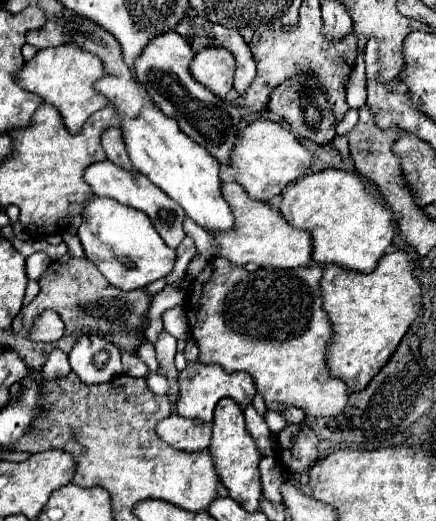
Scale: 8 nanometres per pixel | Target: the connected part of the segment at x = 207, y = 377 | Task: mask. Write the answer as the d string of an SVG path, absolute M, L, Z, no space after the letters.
M199 362L189 364L183 372L179 372L179 388L181 388L181 398L177 402L177 414L185 416L185 418L197 418L201 422L213 420L213 410L221 398L231 398L245 410L253 402L253 396L257 392L253 378L249 374L245 374L245 372L227 374L217 364L203 366Z

